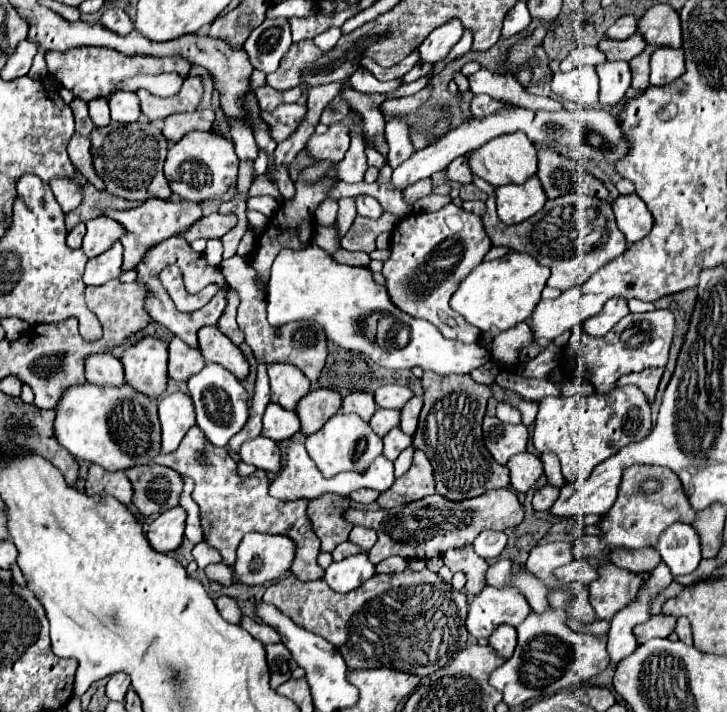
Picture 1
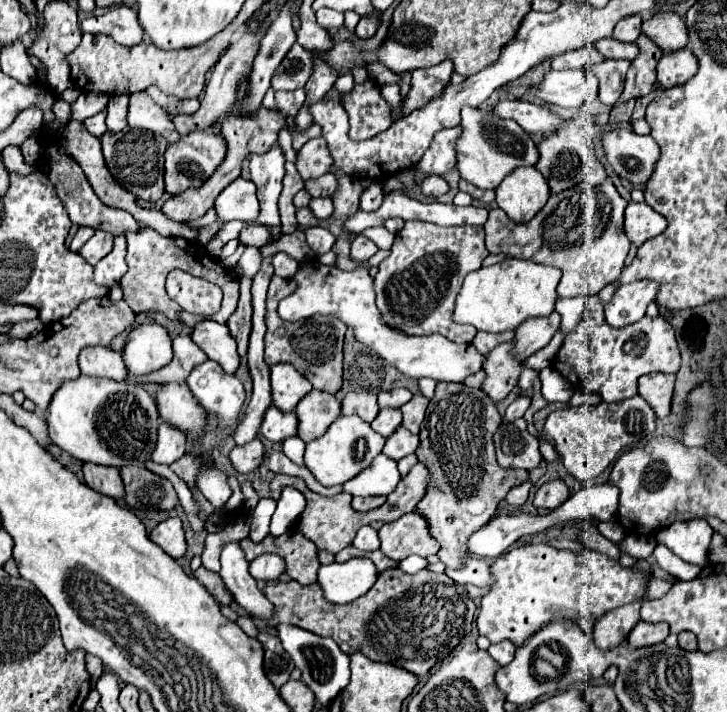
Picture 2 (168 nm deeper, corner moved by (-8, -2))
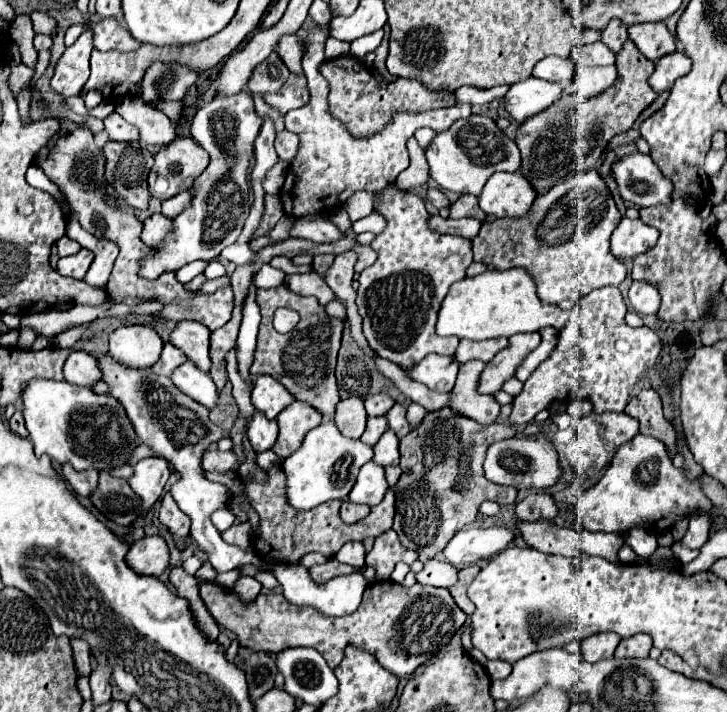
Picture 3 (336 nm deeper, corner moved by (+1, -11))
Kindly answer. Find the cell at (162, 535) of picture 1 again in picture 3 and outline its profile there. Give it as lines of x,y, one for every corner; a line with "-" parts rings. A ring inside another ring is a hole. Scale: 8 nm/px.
145,536
127,552
127,564
147,576
161,576
169,568
169,560
169,546
161,536

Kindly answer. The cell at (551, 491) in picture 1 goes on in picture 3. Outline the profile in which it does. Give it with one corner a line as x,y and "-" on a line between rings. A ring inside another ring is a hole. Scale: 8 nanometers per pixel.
537,492
529,494
521,502
517,502
515,508
517,516
523,518
525,522
537,522
537,520
553,520
557,516
557,504
551,494
547,492

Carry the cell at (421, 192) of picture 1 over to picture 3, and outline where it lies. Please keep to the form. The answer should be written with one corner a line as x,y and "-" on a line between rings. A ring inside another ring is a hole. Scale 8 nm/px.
429,188
429,190
427,190
427,200
429,200
435,208
445,208
445,206
449,206
447,196
445,196
439,188

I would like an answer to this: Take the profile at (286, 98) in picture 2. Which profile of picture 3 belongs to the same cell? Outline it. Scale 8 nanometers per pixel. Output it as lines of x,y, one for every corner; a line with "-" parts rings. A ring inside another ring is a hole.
291,74
287,84
275,92
275,94
265,94
263,100
279,110
283,116
293,110
293,108
301,108
307,104
309,100
309,90
307,90
307,84
305,84
305,76
297,76
297,74

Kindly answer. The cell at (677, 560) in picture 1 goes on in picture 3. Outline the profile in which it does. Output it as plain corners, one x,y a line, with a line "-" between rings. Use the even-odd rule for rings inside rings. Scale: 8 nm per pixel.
699,510
689,518
689,530
681,538
681,544
687,548
701,548
709,538
709,512

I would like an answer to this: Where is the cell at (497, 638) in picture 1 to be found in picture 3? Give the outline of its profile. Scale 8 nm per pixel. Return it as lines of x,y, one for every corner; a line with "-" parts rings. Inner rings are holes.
489,660
489,662
485,664
485,668
487,668
487,672
489,672
489,676
491,676
493,680
497,680
497,678
507,678
507,676
511,674
511,664
509,664
509,662
503,662
503,660

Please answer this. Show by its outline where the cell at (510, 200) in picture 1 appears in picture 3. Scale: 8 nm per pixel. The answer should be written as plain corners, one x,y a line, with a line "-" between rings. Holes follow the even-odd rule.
497,172
487,180
483,192
479,194
479,206
485,214
495,218
519,218
529,214
535,198
537,194
533,186
521,172

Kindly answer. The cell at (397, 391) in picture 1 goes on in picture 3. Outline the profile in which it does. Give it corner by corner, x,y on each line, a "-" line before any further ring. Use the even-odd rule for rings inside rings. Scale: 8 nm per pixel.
375,394
375,396
369,396
365,400
365,410
367,410
367,416
385,416
389,412
389,408
393,408
395,400
387,394

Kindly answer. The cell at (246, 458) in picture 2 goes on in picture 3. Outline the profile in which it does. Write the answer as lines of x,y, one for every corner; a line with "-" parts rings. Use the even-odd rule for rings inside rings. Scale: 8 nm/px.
207,450
203,454
203,468
207,472
221,472
221,474
225,474
225,472
231,472
235,464
237,464
237,454
231,452
231,450
229,452
221,452
221,450
211,452
211,450

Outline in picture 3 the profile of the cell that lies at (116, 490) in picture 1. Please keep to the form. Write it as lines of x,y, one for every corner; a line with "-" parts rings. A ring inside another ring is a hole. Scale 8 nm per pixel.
65,464
63,466
63,476
71,484
73,492
79,494
79,496
91,496
97,490
97,480
99,480
99,472
97,470
77,472
69,464

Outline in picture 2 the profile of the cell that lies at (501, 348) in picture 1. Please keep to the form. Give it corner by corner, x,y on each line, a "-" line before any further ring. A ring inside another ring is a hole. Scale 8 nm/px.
502,343
502,347
494,347
482,363
482,371
486,373
482,391
494,403
506,399
506,395
518,385
522,363
514,359
512,345
514,343

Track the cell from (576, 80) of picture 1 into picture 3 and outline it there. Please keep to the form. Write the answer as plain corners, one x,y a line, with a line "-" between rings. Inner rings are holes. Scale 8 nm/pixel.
529,76
523,82
517,82
511,86
511,90
505,94
505,104
509,114
517,120
523,122
531,118
537,112
543,112
549,108
549,104
555,104
563,96
563,86
545,82
541,78

